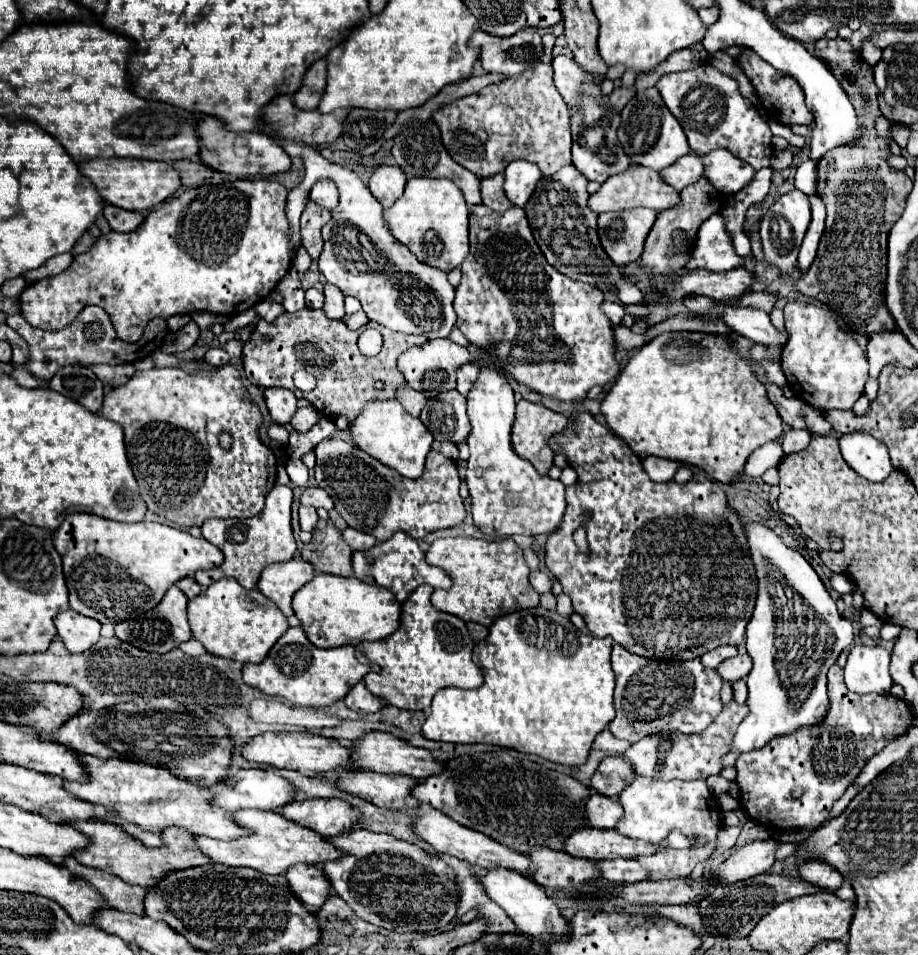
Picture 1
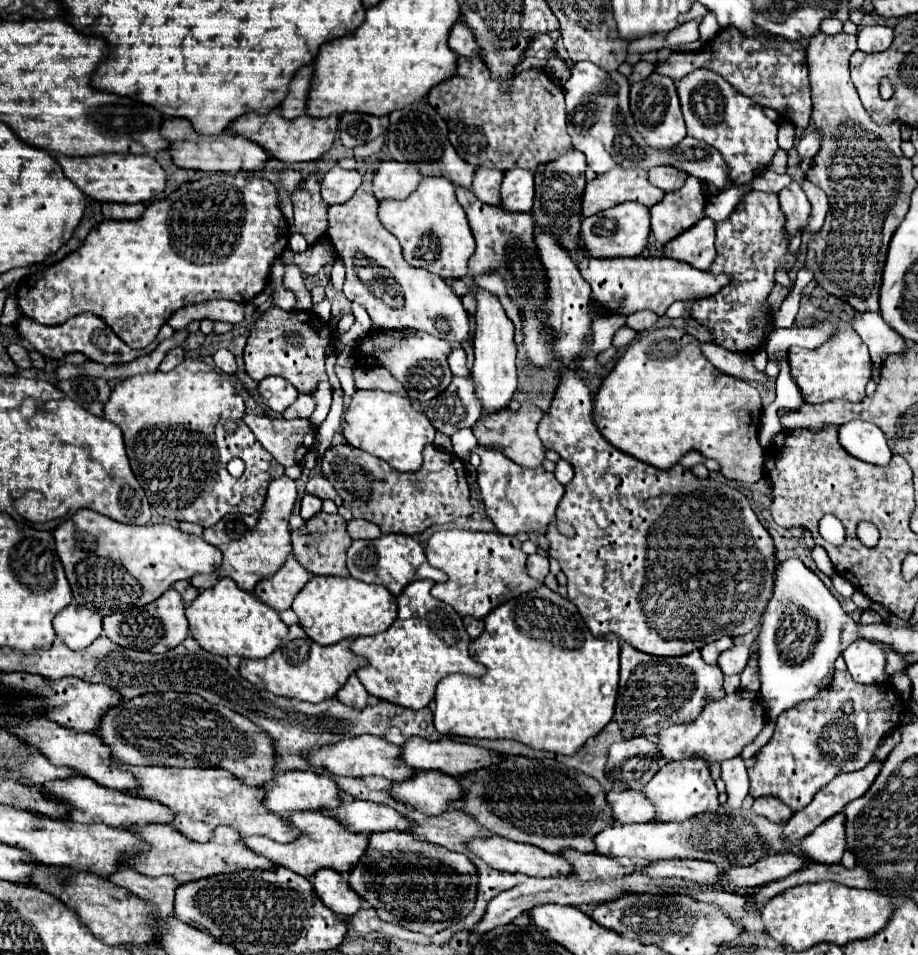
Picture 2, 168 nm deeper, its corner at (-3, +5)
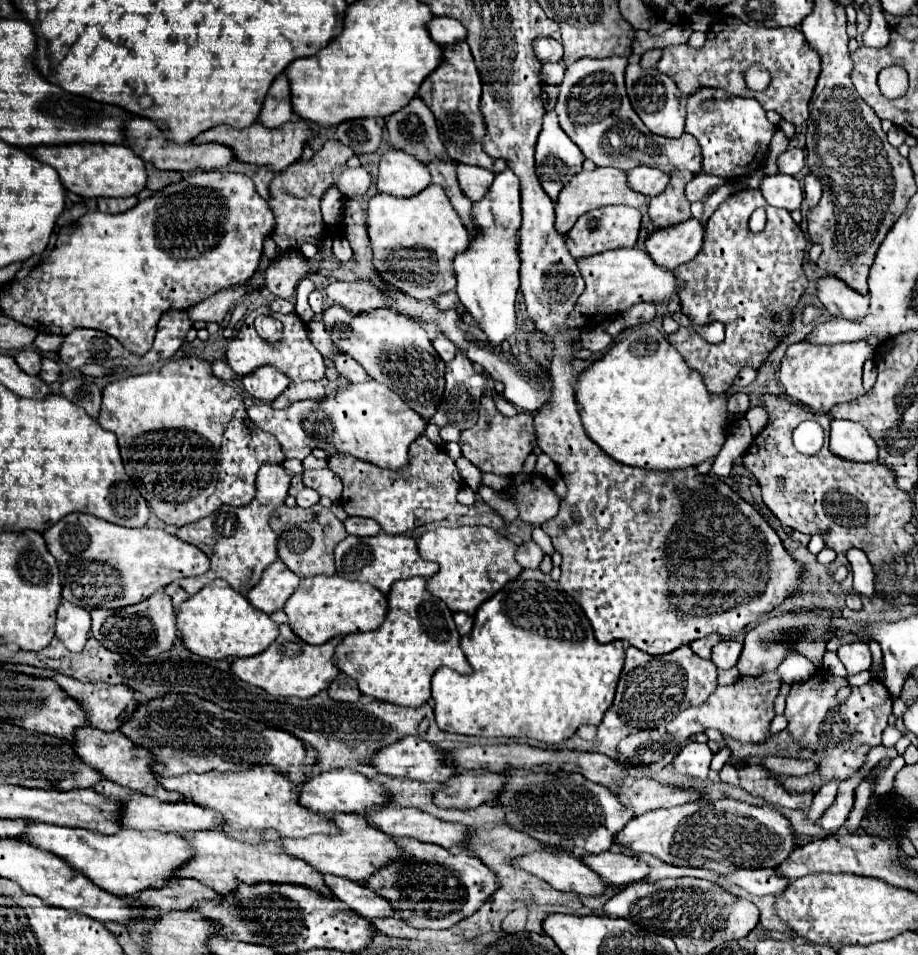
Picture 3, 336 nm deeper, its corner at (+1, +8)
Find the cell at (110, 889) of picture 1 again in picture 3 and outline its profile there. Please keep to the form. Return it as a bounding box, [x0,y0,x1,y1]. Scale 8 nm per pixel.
[138,878,220,912]

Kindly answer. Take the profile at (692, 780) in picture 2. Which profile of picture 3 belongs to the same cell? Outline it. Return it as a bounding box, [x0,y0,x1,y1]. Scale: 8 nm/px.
[672,742,712,782]

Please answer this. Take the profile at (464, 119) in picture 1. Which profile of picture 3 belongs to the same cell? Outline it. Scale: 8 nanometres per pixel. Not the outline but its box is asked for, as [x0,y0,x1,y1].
[418,42,508,174]

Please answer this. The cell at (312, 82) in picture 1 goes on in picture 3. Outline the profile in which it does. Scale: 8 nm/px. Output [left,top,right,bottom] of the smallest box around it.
[258,72,294,128]

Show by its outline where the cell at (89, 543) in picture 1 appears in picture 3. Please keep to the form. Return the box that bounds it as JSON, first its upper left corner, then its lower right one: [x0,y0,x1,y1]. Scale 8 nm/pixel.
[44,512,210,610]

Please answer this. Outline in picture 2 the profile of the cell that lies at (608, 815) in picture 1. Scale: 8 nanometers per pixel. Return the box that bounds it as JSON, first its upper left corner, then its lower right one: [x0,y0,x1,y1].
[608,789,654,823]

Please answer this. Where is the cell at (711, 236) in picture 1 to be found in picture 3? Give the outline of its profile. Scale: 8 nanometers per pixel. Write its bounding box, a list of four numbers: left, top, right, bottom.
[646,218,704,270]

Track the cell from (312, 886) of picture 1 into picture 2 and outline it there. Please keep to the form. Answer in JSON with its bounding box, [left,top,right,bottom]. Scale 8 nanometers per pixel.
[310,869,364,917]

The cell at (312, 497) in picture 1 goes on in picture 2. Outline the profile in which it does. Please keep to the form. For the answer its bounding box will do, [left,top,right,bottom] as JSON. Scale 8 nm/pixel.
[306,475,342,507]

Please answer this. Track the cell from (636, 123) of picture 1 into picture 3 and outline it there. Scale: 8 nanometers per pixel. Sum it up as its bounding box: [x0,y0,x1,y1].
[626,64,686,138]

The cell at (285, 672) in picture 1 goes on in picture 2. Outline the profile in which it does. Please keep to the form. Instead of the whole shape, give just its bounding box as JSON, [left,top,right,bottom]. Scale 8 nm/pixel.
[238,625,366,703]

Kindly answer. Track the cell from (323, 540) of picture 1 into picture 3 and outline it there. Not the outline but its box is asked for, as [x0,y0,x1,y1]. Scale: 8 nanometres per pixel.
[270,504,348,578]

